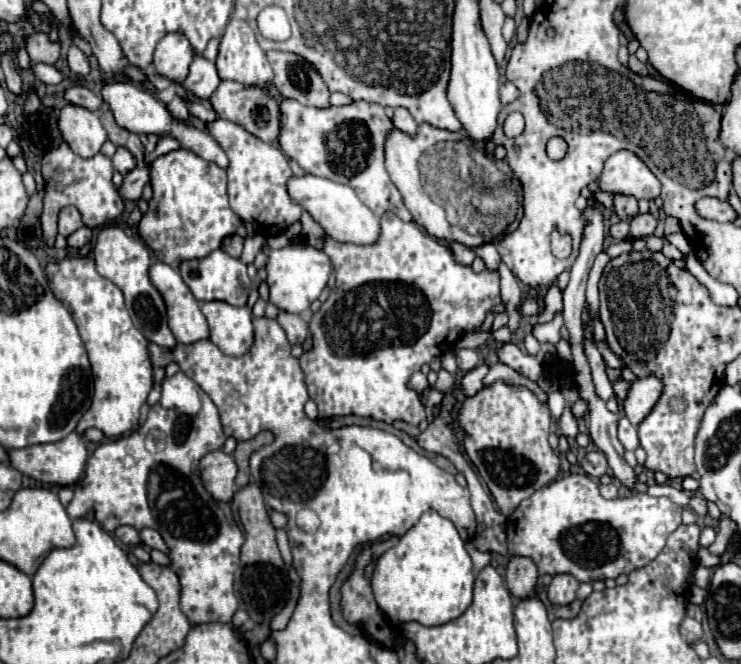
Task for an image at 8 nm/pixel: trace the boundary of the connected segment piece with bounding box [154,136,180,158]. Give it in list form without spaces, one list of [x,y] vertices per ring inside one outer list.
[[[164,136],[164,138],[160,138],[160,142],[158,142],[156,150],[154,150],[154,158],[156,158],[156,156],[162,156],[162,154],[168,154],[168,152],[172,152],[172,150],[176,150],[176,148],[180,148],[180,142],[174,140],[174,138]]]

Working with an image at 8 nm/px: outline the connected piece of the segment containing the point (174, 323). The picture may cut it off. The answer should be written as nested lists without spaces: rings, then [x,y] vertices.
[[[154,262],[150,280],[160,290],[168,308],[168,326],[180,344],[194,344],[210,338],[208,322],[200,310],[198,300],[184,284],[180,274],[164,262]]]

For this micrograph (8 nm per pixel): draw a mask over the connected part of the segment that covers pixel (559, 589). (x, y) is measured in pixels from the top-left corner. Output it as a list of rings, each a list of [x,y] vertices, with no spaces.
[[[558,574],[552,578],[550,586],[548,586],[548,600],[552,604],[564,606],[570,604],[576,598],[576,590],[578,590],[578,580],[570,574]]]

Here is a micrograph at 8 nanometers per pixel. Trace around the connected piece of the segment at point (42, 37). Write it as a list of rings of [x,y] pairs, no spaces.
[[[36,32],[28,36],[28,46],[26,46],[30,60],[36,64],[54,64],[60,56],[60,44],[52,44],[48,40],[48,34]]]

